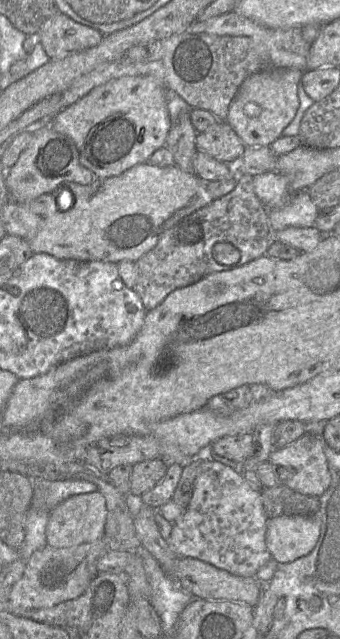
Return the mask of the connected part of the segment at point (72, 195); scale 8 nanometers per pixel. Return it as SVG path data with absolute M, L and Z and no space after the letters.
M149 161L138 164L118 176L108 177L104 179L96 179L88 185L81 185L73 182L64 182L56 187L52 192L53 211L43 217L43 223L38 232L27 240L33 253L46 253L55 258L62 260L76 260L76 261L103 261L111 263L120 263L124 260L136 262L144 254L153 249L161 235L173 227L184 217L192 214L193 212L207 206L214 199L207 189L207 184L201 180L195 173L188 173L181 170L178 166L159 167L151 164Z

